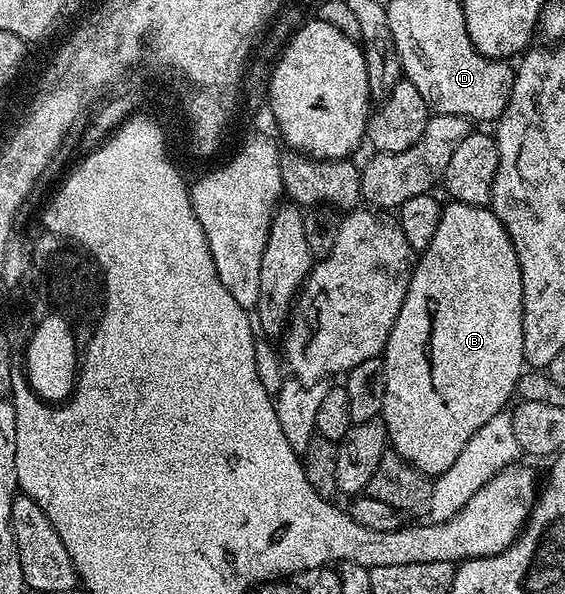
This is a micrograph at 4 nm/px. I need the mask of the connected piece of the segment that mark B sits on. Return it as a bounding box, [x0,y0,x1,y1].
[382,200,526,476]

